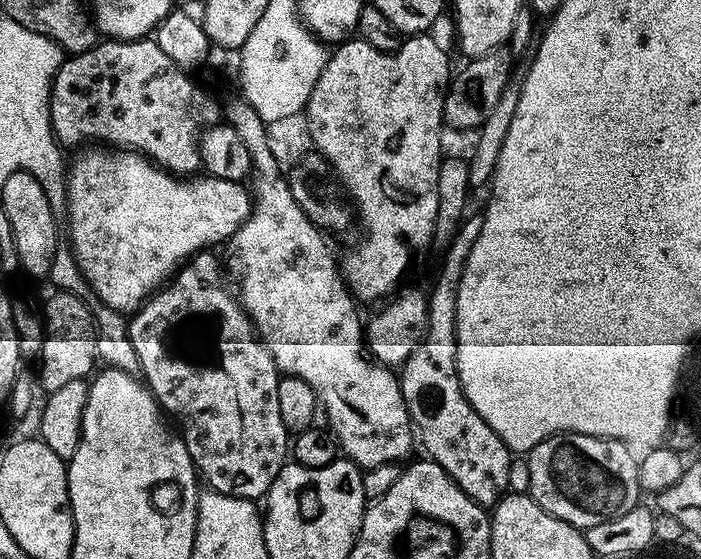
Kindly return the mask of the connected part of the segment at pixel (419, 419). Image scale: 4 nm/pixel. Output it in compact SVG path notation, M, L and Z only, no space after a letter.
M469 215L454 234L443 253L440 277L427 293L428 328L421 342L399 369L398 379L402 398L406 402L408 419L412 421L418 440L424 443L427 455L474 502L495 505L509 491L508 479L514 456L502 438L470 406L458 378L458 342L456 341L456 315L458 314L458 286L466 270L466 258L482 234L483 215Z

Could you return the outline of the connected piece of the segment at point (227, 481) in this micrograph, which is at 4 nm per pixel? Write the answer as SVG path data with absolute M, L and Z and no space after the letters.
M205 250L187 261L186 266L181 267L171 282L165 284L155 296L149 298L137 312L131 313L128 320L128 333L130 334L130 342L134 342L134 350L138 353L142 379L152 391L152 395L156 397L161 409L173 421L176 419L180 423L181 429L179 428L179 431L183 435L190 458L196 463L199 479L203 483L205 480L208 483L205 485L211 491L221 492L234 498L259 501L261 498L267 497L274 478L284 469L290 456L290 434L286 430L286 426L282 426L282 413L278 407L278 382L282 373L277 368L268 345L258 338L256 325L248 317L243 304L234 295L233 289L231 292L224 285L224 272L220 269L220 260L215 256L216 254L215 251Z

